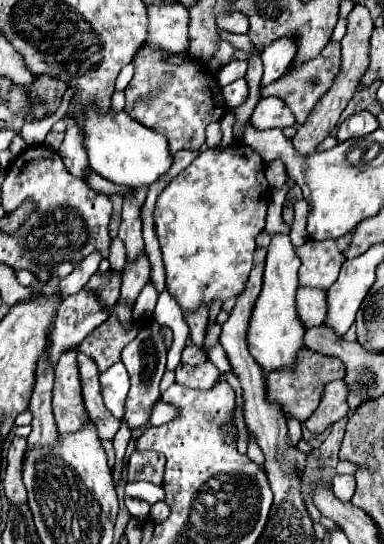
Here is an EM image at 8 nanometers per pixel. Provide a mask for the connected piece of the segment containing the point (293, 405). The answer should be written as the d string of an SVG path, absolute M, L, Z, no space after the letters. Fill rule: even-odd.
M304 348L304 350L300 350L298 364L294 370L286 368L284 372L270 372L268 374L268 390L272 392L272 400L276 400L284 412L288 412L294 418L298 418L300 422L304 422L310 416L310 412L316 410L316 406L324 394L324 386L328 382L340 380L344 376L346 376L346 368L338 358L324 356L324 354L318 354L318 352Z

